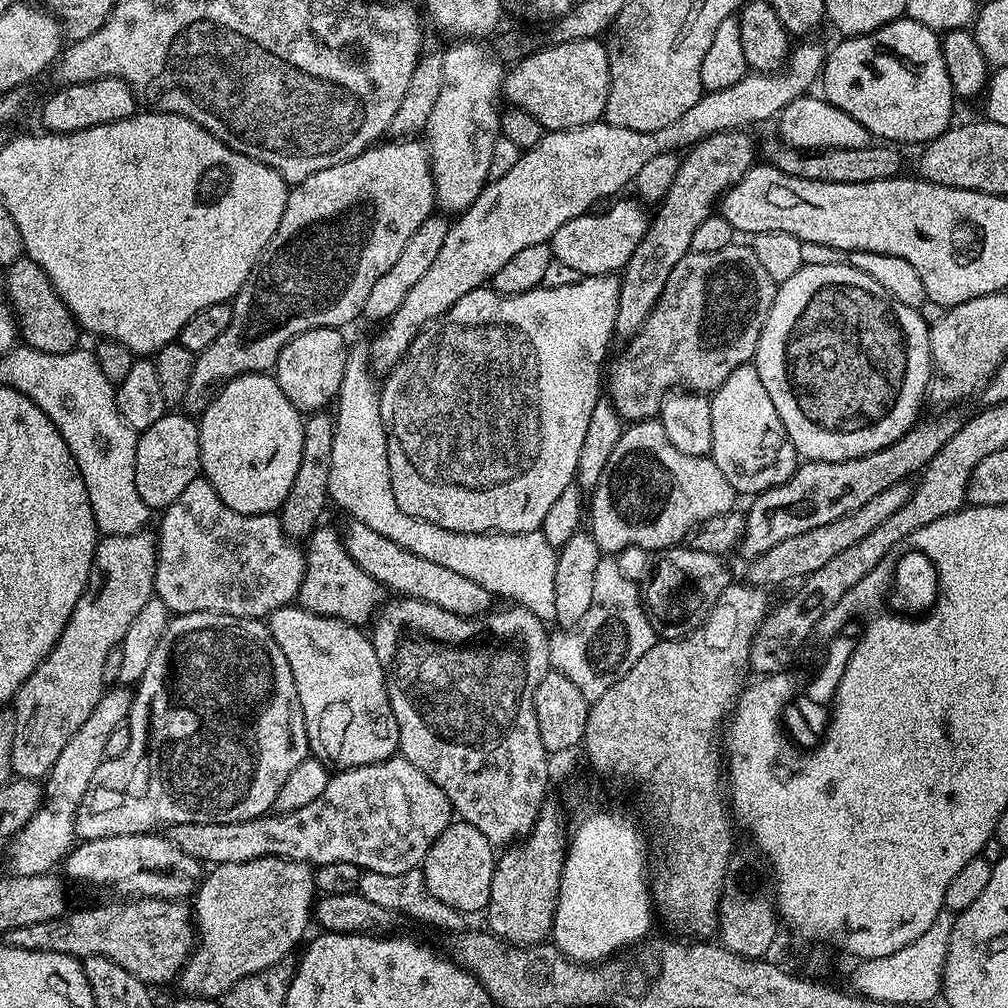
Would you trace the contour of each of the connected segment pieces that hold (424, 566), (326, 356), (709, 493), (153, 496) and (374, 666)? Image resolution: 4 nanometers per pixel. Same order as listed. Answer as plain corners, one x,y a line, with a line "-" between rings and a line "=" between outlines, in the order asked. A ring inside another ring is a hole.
348,522
348,525
342,528
342,539
344,549
350,554
350,558
354,558
354,562
358,562
358,566
362,566
362,570
366,570
366,574
377,580
381,587
396,591
393,593
411,600
442,606
442,610
450,610
450,614
473,618
487,613
493,607
492,593
478,586
478,582
470,582
470,578
456,573
455,570
446,570
446,566
437,566
427,558
418,558
418,554
410,554
410,550
398,546
398,542
382,538
382,534
370,530
370,526
362,522
=
315,328
298,334
282,346
276,359
274,379
282,394
290,398
301,414
327,409
339,397
350,347
349,341
344,341
344,335
339,328
=
656,418
625,427
591,496
590,531
604,554
617,554
627,547
667,550
679,545
702,522
733,511
738,500
711,455
682,454
666,438
666,430
=
172,410
162,418
158,418
158,422
154,422
154,426
139,433
136,438
134,486
138,486
138,494
150,510
156,510
156,508
163,510
171,506
174,498
178,498
178,494
182,494
182,490
186,490
186,486
190,486
190,482
198,479
202,472
200,467
200,425
191,415
179,416
176,412
179,411
=
299,606
274,610
266,620
274,642
286,654
290,662
290,674
294,674
294,686
298,686
298,702
302,702
304,725
308,735
308,750
332,770
357,768
377,764
397,755
400,738
398,722
388,701
388,687
384,685
384,671
374,654
374,646
359,627
347,624
338,618
319,616

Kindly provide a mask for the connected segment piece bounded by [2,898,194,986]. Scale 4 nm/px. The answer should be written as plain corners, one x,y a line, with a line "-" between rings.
136,898
131,902
120,902
124,904
104,904
101,908
82,908
78,912
67,911
63,916
54,918
50,922
34,922
34,926
22,926
15,928
9,932
3,933
3,943
19,948
22,952
57,952
58,954
66,954
69,958
83,958
86,956
101,956
102,958
110,958
110,962
116,962
118,966
122,966
122,970
126,970
134,978
144,981
149,986
155,984
164,984
167,980
175,981
181,968
184,967
189,956
194,951
194,912
191,907
187,908
187,903
178,900
157,900
155,898

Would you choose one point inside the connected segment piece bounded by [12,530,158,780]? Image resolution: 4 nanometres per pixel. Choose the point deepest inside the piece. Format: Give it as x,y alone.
56,699

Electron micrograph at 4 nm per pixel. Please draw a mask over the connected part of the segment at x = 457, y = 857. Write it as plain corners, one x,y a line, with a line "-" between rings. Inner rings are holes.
453,822
441,834
438,842
434,842
434,846
430,846
430,850
426,854
422,865
426,886
429,888
429,892
434,894
434,897
441,902
446,902
446,905
452,906
454,910
465,914
472,914
472,912
483,913
490,902
490,882
494,878
497,859
498,856
494,851
494,846
484,837
482,830
474,830
474,826
463,822

